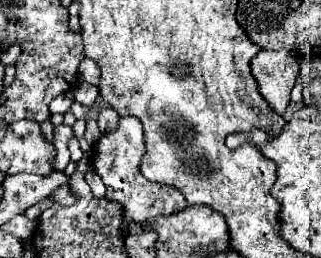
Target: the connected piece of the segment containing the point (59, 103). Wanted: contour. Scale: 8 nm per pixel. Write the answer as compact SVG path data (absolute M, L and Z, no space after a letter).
M61 94L53 99L49 105L49 110L52 114L62 114L70 111L71 104L74 102L73 97L68 97L64 94Z

